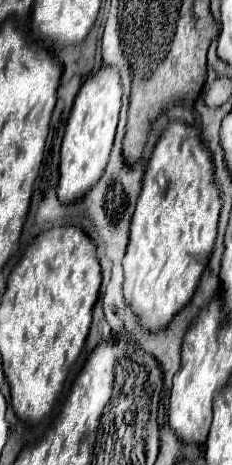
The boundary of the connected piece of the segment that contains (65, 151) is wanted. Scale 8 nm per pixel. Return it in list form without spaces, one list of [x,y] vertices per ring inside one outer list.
[[[102,66],[96,74],[88,76],[80,86],[66,122],[66,132],[60,148],[58,198],[62,204],[70,204],[82,198],[102,176],[116,134],[120,98],[122,98],[122,84],[116,66]]]

